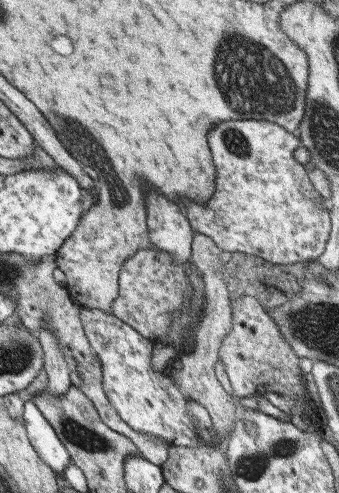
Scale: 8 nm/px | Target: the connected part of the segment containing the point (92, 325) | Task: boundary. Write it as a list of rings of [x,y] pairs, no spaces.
[[[80,306],[79,311],[81,326],[103,368],[103,389],[116,413],[133,430],[160,438],[168,446],[199,446],[200,438],[186,412],[187,396],[177,388],[171,376],[175,369],[181,368],[181,362],[173,359],[162,372],[156,372],[151,365],[153,340],[146,339],[109,312],[84,306]]]

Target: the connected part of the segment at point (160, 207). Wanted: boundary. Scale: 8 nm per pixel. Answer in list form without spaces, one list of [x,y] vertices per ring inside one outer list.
[[[147,190],[144,200],[147,202],[146,225],[152,248],[169,253],[176,261],[187,262],[195,233],[187,217],[177,208],[177,204],[155,190]]]

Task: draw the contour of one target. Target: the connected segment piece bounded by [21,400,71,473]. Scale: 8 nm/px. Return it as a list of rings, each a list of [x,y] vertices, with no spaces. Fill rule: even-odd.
[[[31,400],[24,402],[21,418],[27,430],[29,442],[32,443],[41,460],[54,471],[61,473],[71,464],[70,456],[57,438],[53,427],[43,418]]]

